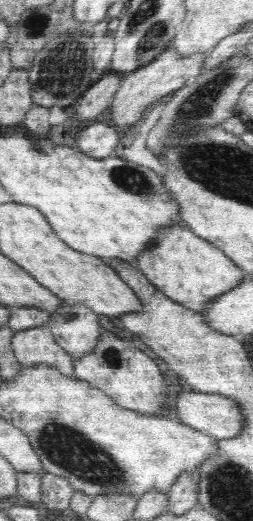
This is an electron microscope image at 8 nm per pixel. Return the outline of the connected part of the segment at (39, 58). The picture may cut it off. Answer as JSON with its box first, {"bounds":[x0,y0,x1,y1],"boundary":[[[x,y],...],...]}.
{"bounds":[29,32,102,109],"boundary":[[[84,32],[63,34],[45,45],[44,49],[36,54],[29,70],[33,104],[46,109],[53,106],[62,109],[74,107],[83,93],[102,77],[93,64],[95,50],[96,44],[92,37]]]}

